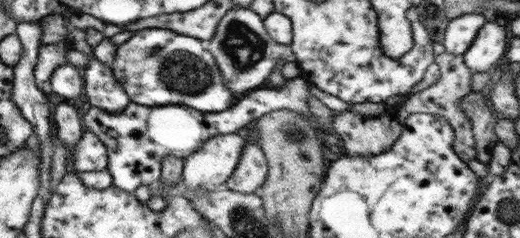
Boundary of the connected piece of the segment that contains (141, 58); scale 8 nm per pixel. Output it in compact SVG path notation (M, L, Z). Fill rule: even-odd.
M158 27L135 32L132 38L117 46L116 56L110 67L116 81L126 91L131 102L142 106L186 105L200 112L219 113L230 108L240 98L225 87L218 63L204 47L204 42L194 37L178 34L173 30Z

